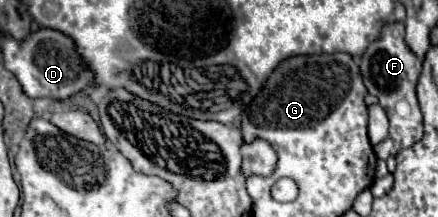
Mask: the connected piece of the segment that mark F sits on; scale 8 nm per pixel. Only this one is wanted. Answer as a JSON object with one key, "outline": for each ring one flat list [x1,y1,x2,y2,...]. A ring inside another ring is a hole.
{"outline":[[394,21,386,23,380,29,380,37,368,45,360,57,360,71,368,93,378,97,378,103,388,113,390,133,388,137,374,147,378,159,388,159,398,155,402,149,418,143,422,139,422,113,416,99,416,83,422,71,420,59,404,43,404,23]]}

